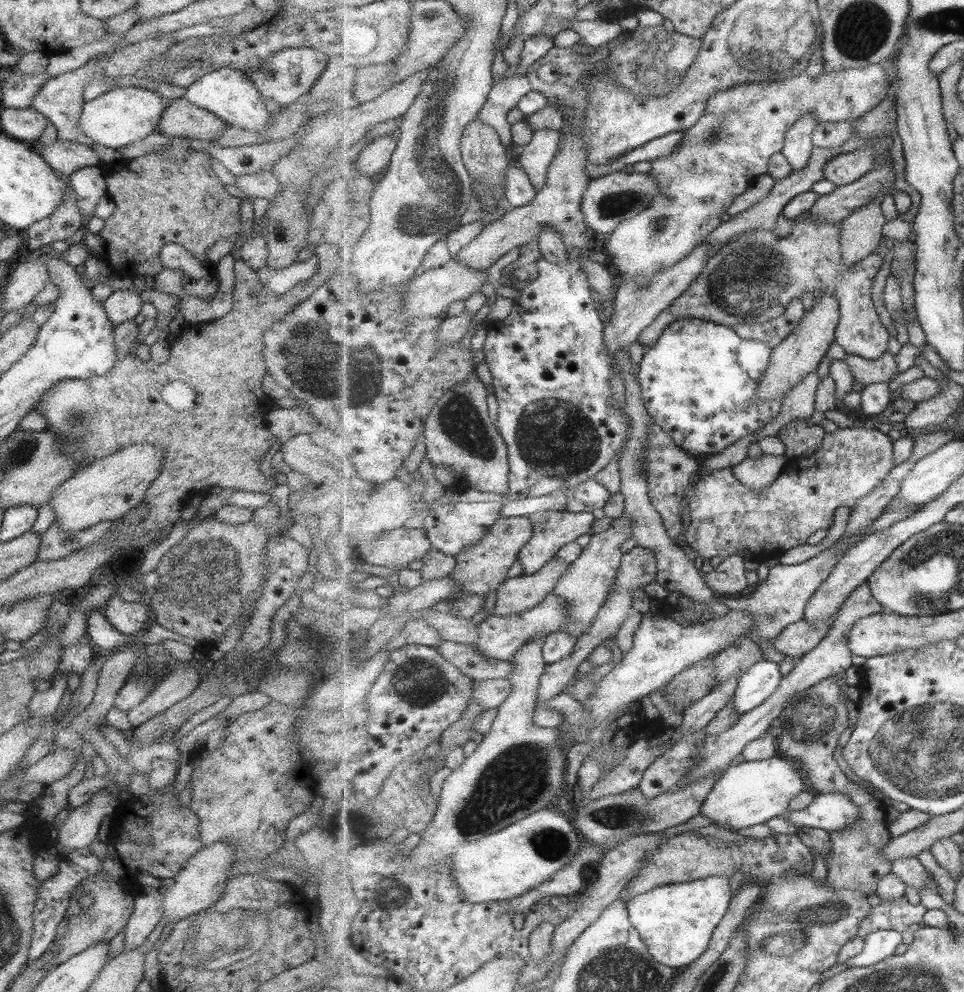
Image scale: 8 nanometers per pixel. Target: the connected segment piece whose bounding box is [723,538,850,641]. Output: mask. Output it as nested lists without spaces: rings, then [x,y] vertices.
[[[848,538],[840,544],[832,545],[818,556],[806,560],[804,563],[786,565],[780,564],[770,568],[770,576],[761,581],[755,592],[748,596],[726,596],[723,602],[733,610],[746,610],[756,614],[755,633],[766,640],[776,640],[784,633],[788,626],[806,619],[806,610],[810,601],[815,597],[818,589],[830,578],[832,571],[838,567],[840,560],[850,551]]]

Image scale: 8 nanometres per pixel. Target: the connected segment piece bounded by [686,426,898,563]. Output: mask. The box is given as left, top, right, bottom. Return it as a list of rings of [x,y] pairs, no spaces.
[[[848,427],[833,428],[827,434],[820,450],[808,458],[790,459],[785,472],[766,491],[758,492],[745,486],[735,474],[733,468],[716,470],[697,483],[690,500],[692,522],[686,532],[687,542],[704,558],[716,558],[732,555],[756,557],[761,563],[770,562],[770,558],[780,558],[788,550],[808,544],[810,536],[818,530],[829,530],[834,526],[838,508],[848,506],[852,512],[858,501],[868,495],[897,468],[895,441],[888,434],[876,428]]]

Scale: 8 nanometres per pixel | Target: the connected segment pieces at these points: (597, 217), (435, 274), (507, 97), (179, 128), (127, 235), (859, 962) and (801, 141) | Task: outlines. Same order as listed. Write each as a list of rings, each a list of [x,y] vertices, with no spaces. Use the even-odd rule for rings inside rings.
[[[616,171],[590,183],[584,195],[584,212],[593,233],[614,233],[624,221],[638,217],[654,203],[654,197],[662,191],[654,174]]]
[[[451,258],[444,265],[419,273],[418,277],[409,281],[410,291],[404,297],[404,312],[408,322],[424,316],[444,316],[450,304],[456,300],[465,300],[472,294],[480,294],[480,288],[485,282],[491,281],[486,270],[472,270],[464,262]]]
[[[512,75],[504,81],[499,81],[492,93],[488,104],[480,113],[480,119],[492,125],[500,133],[503,144],[509,148],[515,143],[515,126],[508,122],[510,112],[518,107],[522,99],[534,91],[534,85],[529,75]]]
[[[181,96],[172,99],[172,103],[166,107],[157,128],[159,133],[165,136],[210,141],[219,136],[228,126],[222,118]]]
[[[192,147],[188,149],[188,155],[180,161],[172,161],[164,153],[148,153],[138,158],[123,159],[119,163],[110,165],[105,169],[107,195],[115,204],[113,214],[105,220],[105,225],[99,232],[102,238],[101,249],[105,254],[105,260],[111,266],[112,271],[122,276],[142,276],[142,274],[158,274],[165,269],[160,260],[162,246],[176,242],[182,244],[188,252],[202,262],[210,263],[208,252],[212,244],[220,240],[234,238],[243,228],[240,223],[241,199],[229,194],[224,189],[224,184],[212,169],[212,160],[209,154],[198,151]],[[206,198],[214,198],[217,208],[209,210],[206,207]]]
[[[882,930],[867,936],[866,949],[859,956],[845,962],[849,969],[877,966],[896,956],[896,949],[904,942],[904,936],[896,930]]]
[[[810,114],[802,117],[788,133],[783,154],[793,165],[794,170],[804,170],[810,164],[816,148],[813,135],[818,125],[820,125],[818,116]]]

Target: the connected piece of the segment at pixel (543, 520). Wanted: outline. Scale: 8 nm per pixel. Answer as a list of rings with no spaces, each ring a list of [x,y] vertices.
[[[539,511],[534,518],[534,526],[536,533],[532,537],[532,541],[523,548],[520,562],[524,568],[526,575],[538,574],[548,562],[556,558],[556,554],[570,542],[577,541],[580,537],[592,532],[594,524],[596,524],[596,516],[591,512],[580,511],[579,513],[563,511]]]

